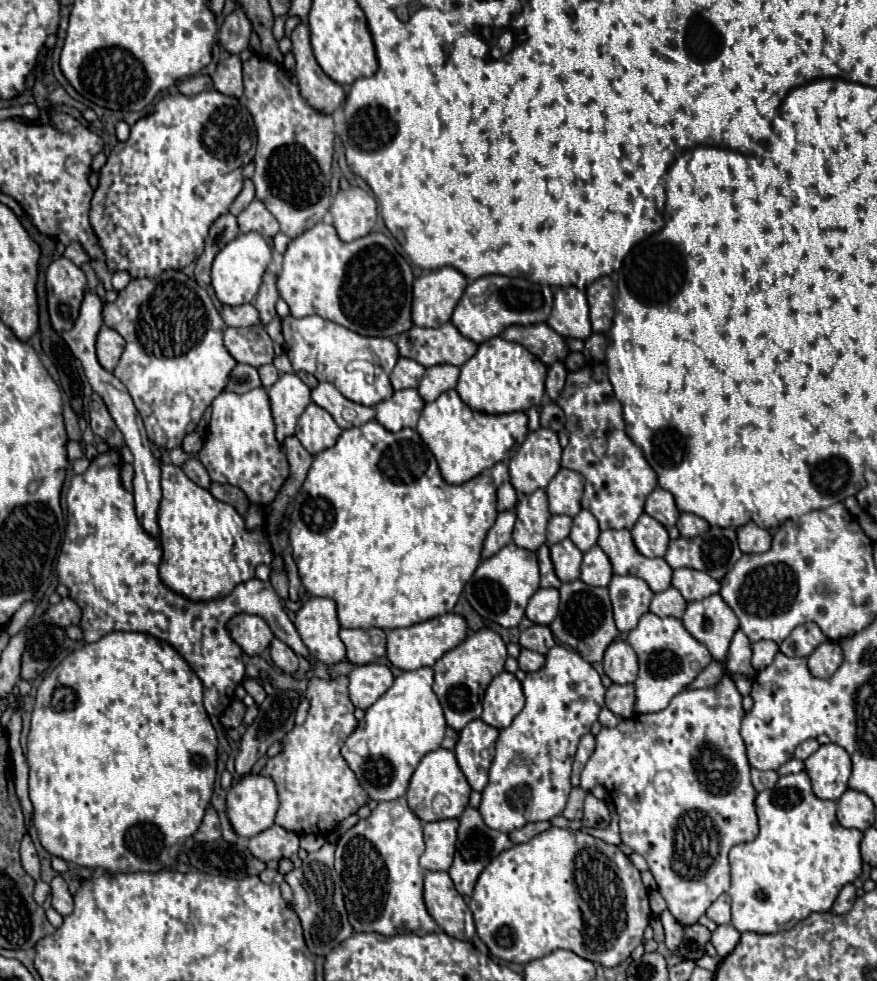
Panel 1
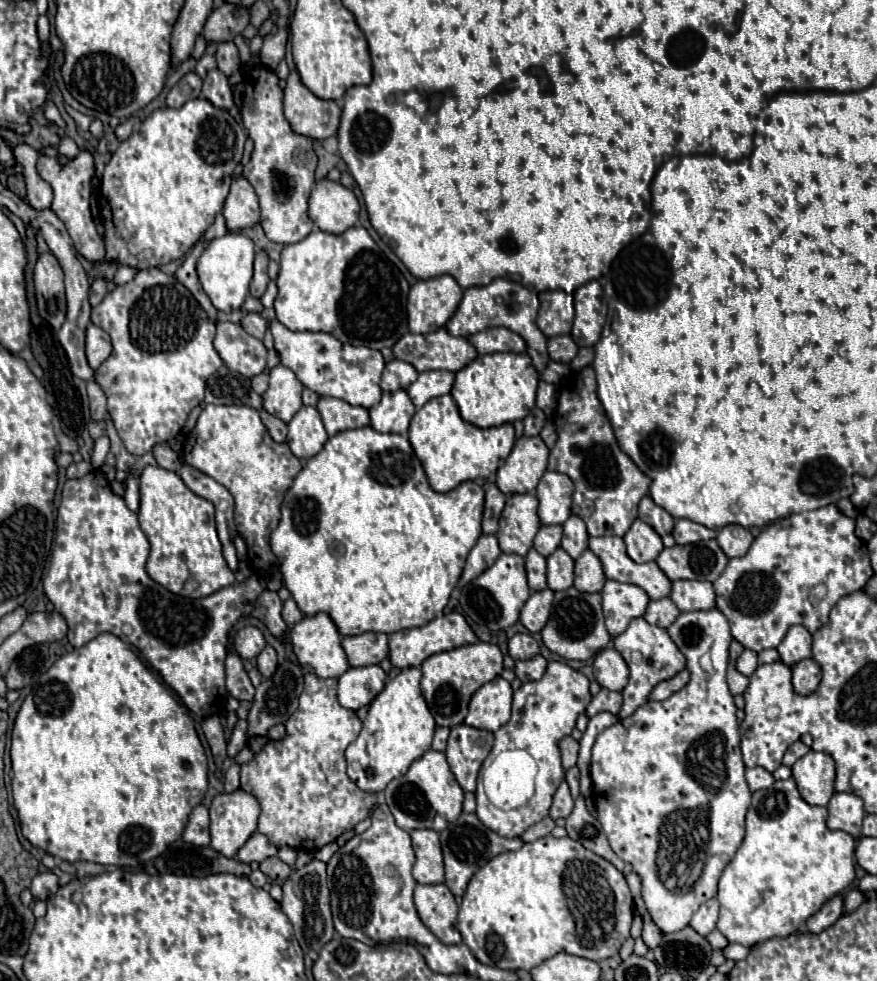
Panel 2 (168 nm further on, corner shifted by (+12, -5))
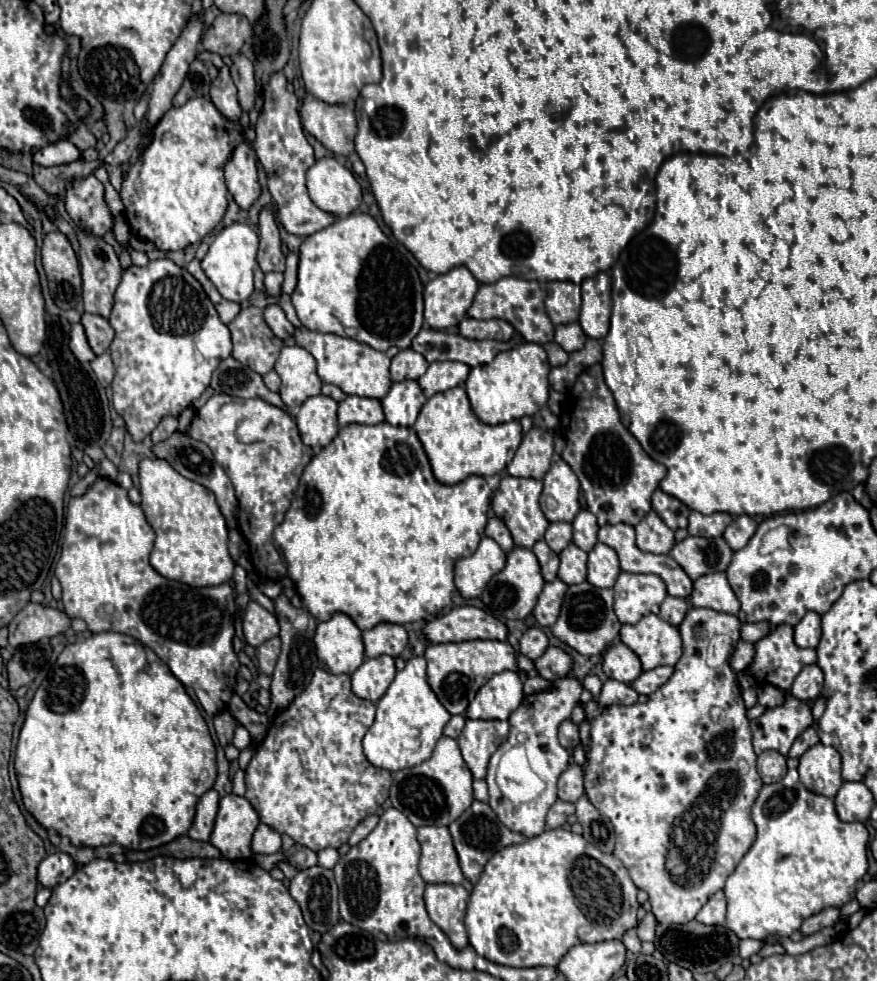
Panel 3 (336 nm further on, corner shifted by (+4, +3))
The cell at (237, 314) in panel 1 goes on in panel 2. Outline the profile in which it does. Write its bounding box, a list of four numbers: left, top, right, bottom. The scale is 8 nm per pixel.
[240,312,268,340]

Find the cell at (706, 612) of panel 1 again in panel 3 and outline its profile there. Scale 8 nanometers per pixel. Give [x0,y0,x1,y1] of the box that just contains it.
[582,608,762,924]

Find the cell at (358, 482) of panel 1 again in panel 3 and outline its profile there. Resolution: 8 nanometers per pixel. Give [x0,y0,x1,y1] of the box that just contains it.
[274,422,492,630]

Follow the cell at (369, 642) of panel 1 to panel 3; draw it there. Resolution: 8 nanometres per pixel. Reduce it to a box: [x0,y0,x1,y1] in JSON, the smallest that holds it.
[364,624,408,658]

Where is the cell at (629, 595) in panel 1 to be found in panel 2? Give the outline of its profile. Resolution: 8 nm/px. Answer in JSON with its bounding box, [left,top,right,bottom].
[602,580,650,636]

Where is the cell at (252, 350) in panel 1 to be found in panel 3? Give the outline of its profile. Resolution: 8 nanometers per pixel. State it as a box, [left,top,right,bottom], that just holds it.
[228,308,282,376]

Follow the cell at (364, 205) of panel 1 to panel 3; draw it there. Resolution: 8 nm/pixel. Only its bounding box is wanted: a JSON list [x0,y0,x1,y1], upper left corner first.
[306,156,360,216]

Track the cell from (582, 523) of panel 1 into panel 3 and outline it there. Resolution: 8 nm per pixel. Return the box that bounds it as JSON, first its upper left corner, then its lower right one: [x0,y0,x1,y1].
[572,510,598,552]

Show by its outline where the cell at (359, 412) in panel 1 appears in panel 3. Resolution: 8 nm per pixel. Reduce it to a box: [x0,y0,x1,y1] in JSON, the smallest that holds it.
[338,396,384,424]

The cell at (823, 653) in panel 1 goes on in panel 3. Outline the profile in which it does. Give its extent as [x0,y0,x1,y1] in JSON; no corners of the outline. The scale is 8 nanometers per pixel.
[790,664,824,702]

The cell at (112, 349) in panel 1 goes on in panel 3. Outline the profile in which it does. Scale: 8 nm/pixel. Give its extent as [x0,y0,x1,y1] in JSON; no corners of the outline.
[82,314,114,354]

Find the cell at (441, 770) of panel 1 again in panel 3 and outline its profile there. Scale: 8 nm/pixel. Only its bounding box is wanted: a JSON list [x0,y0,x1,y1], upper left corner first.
[392,738,474,826]

